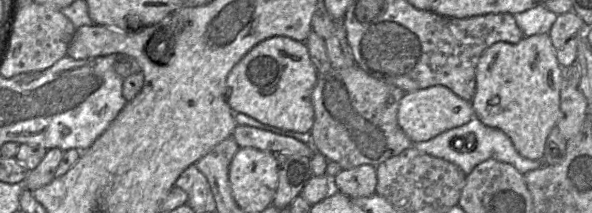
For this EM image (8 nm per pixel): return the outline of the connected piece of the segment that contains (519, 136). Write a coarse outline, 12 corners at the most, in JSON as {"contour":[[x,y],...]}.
{"contour":[[548,33],[480,56],[471,104],[542,161],[563,68]]}

